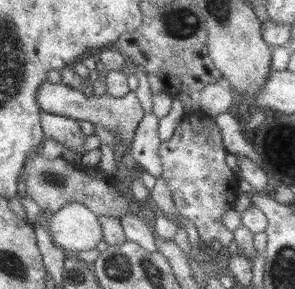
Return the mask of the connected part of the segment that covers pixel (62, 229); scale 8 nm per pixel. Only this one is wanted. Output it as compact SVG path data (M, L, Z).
M77 201L63 205L57 213L49 214L51 221L43 225L52 237L54 245L69 251L89 251L104 240L98 215Z

